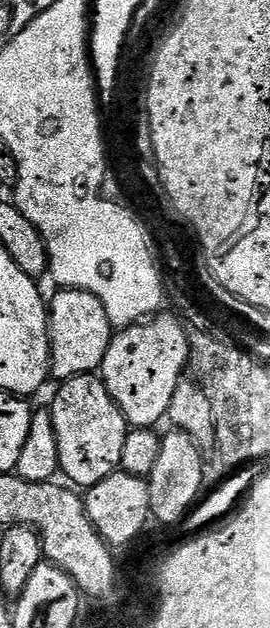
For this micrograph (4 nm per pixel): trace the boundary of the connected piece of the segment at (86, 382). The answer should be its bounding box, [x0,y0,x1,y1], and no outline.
[48,375,128,490]

